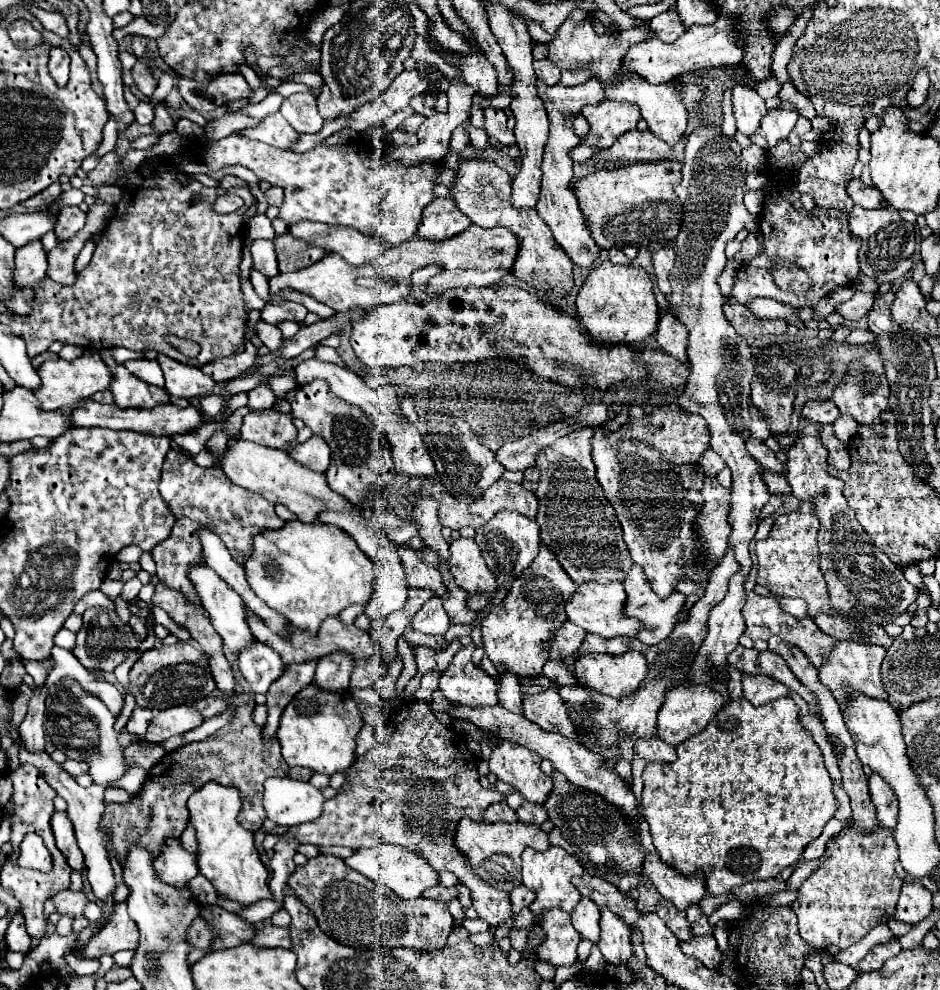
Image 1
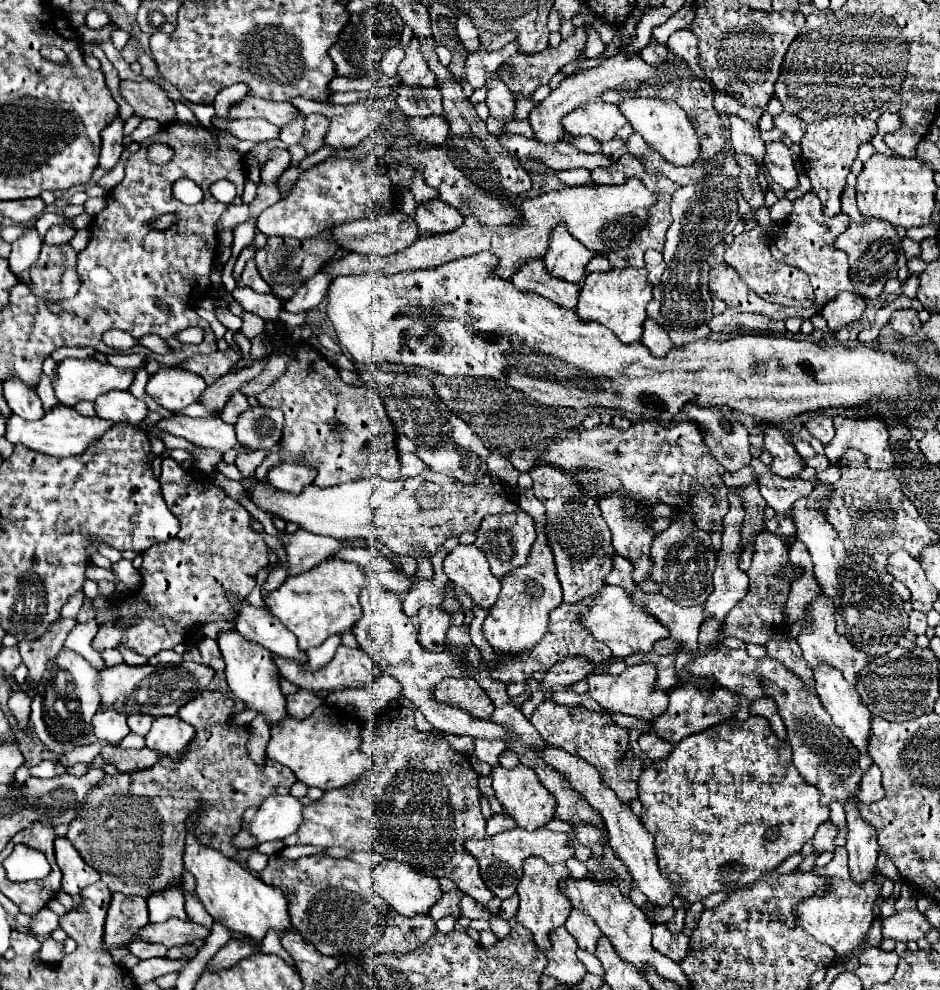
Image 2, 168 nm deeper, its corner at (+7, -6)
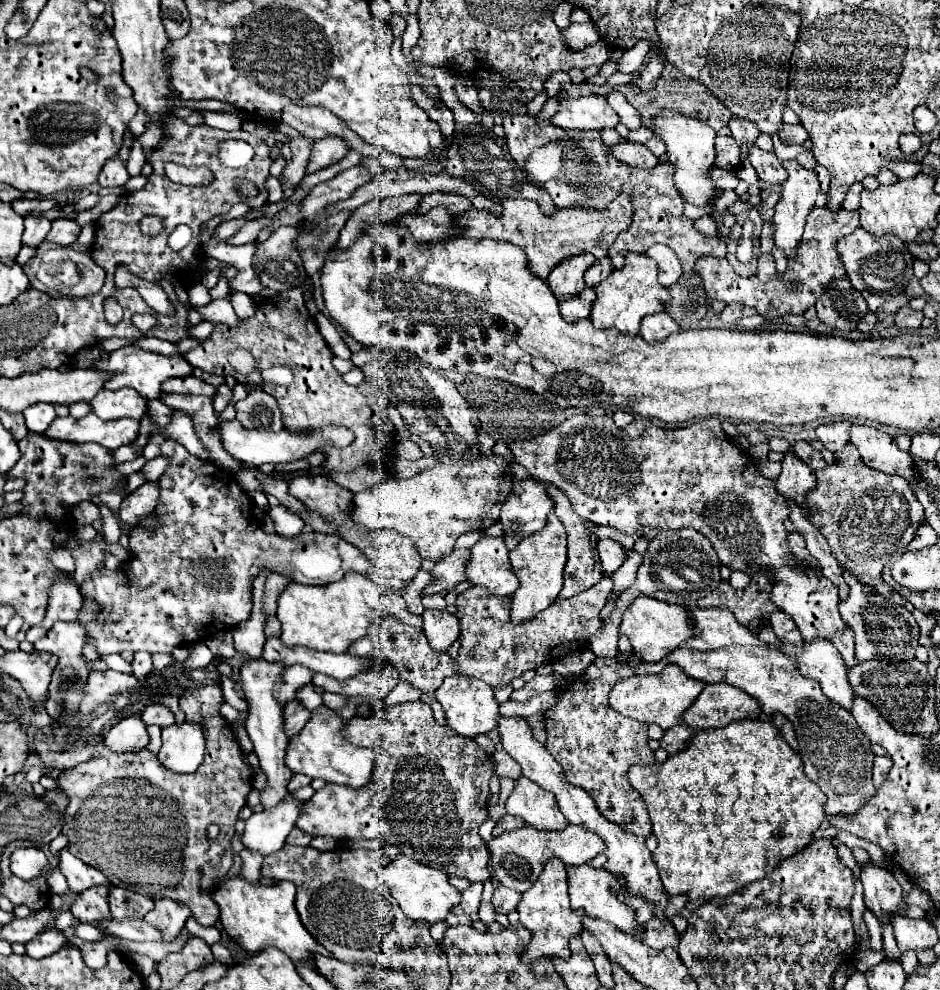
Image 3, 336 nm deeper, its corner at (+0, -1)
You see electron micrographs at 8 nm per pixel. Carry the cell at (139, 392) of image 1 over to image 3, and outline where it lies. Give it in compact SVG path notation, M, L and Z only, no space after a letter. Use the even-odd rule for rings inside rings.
M132 388L120 390L100 390L90 400L92 412L100 420L118 420L118 418L134 418L140 420L146 412L146 404L140 394Z

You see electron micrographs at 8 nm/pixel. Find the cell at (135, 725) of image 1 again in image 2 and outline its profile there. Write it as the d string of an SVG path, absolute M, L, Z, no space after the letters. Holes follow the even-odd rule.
M129 715L129 717L127 717L127 723L129 723L131 733L147 735L147 733L149 733L149 729L151 729L153 717L149 717L149 715Z

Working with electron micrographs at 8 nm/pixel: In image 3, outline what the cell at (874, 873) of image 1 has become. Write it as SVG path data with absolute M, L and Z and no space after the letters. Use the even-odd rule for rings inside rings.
M866 910L866 912L864 912L864 922L866 922L866 926L868 926L868 934L870 934L872 938L876 938L876 948L880 948L880 946L878 946L878 940L880 940L880 944L882 944L882 930L880 930L878 918L876 918L870 910Z

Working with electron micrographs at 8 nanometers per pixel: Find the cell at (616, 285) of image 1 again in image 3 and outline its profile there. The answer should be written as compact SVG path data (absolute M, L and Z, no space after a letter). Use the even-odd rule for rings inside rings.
M626 254L626 262L620 270L610 272L610 276L600 282L596 288L596 302L592 306L592 326L602 328L618 328L622 334L636 336L640 330L640 320L648 314L656 314L664 310L664 304L670 302L670 294L658 282L658 266L652 258L644 254Z

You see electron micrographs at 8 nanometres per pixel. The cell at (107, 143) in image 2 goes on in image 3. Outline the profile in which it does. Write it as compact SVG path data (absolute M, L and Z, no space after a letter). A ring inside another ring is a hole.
M116 158L108 160L104 170L100 172L100 178L98 178L98 184L102 188L118 188L118 186L124 186L128 182L128 172L126 172L126 166Z

